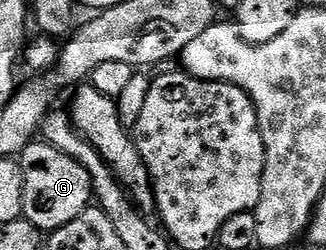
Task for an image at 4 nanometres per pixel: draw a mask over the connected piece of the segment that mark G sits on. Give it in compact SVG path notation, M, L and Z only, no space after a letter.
M34 141L19 156L25 182L24 218L31 220L40 231L52 233L67 221L75 221L94 202L93 182L87 169L77 159L44 141Z

